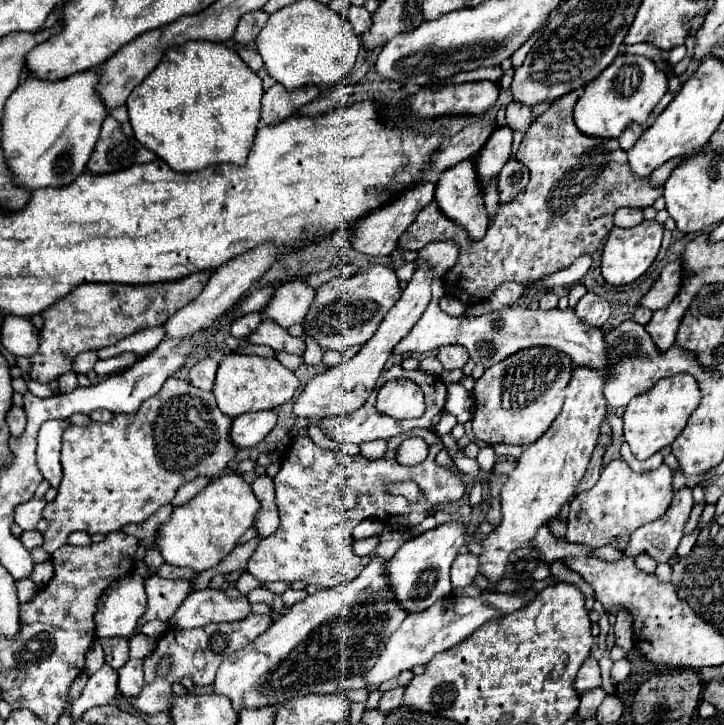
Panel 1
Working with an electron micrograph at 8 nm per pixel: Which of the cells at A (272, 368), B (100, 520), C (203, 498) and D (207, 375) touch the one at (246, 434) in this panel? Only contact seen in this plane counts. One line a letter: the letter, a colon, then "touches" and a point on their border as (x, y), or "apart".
A: touches (253, 411)
B: touches (229, 438)
C: apart
D: apart

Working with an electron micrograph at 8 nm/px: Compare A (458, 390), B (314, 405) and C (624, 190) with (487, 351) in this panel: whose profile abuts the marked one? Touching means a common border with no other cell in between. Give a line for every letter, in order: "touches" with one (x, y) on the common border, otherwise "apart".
A: apart
B: touches (418, 317)
C: touches (442, 286)

